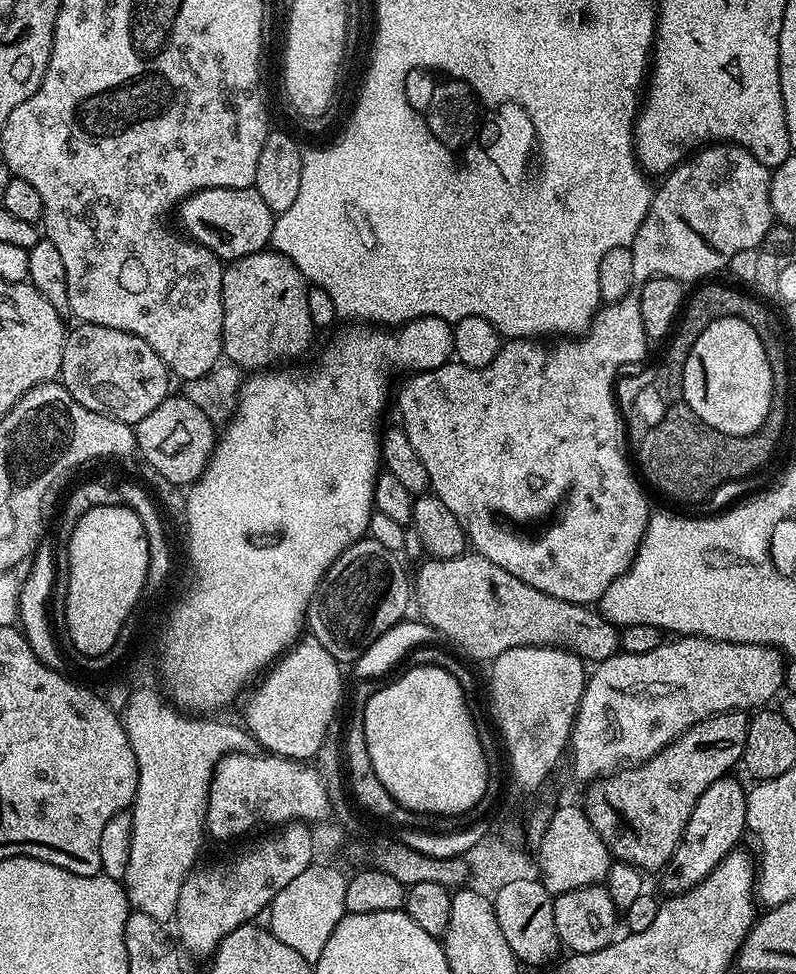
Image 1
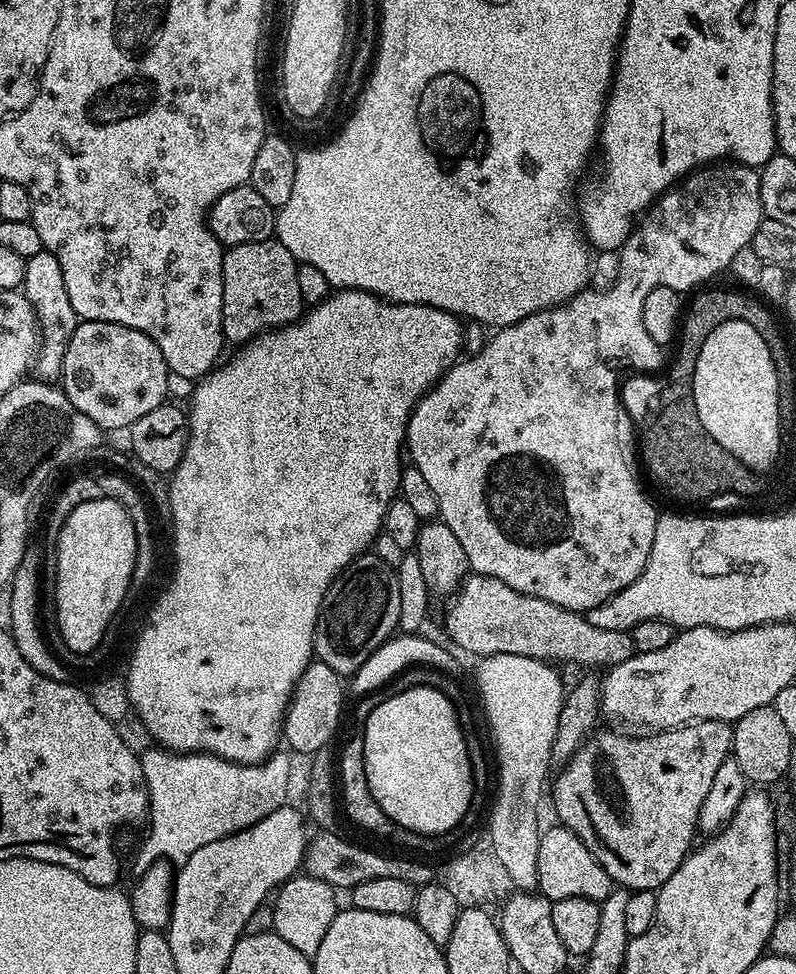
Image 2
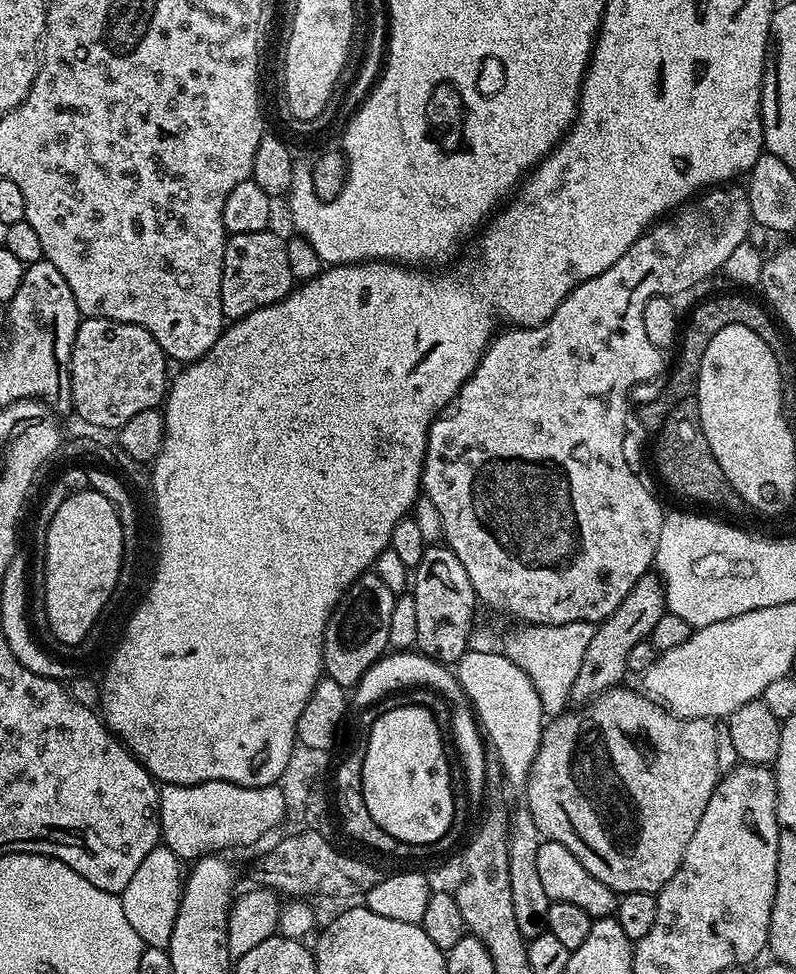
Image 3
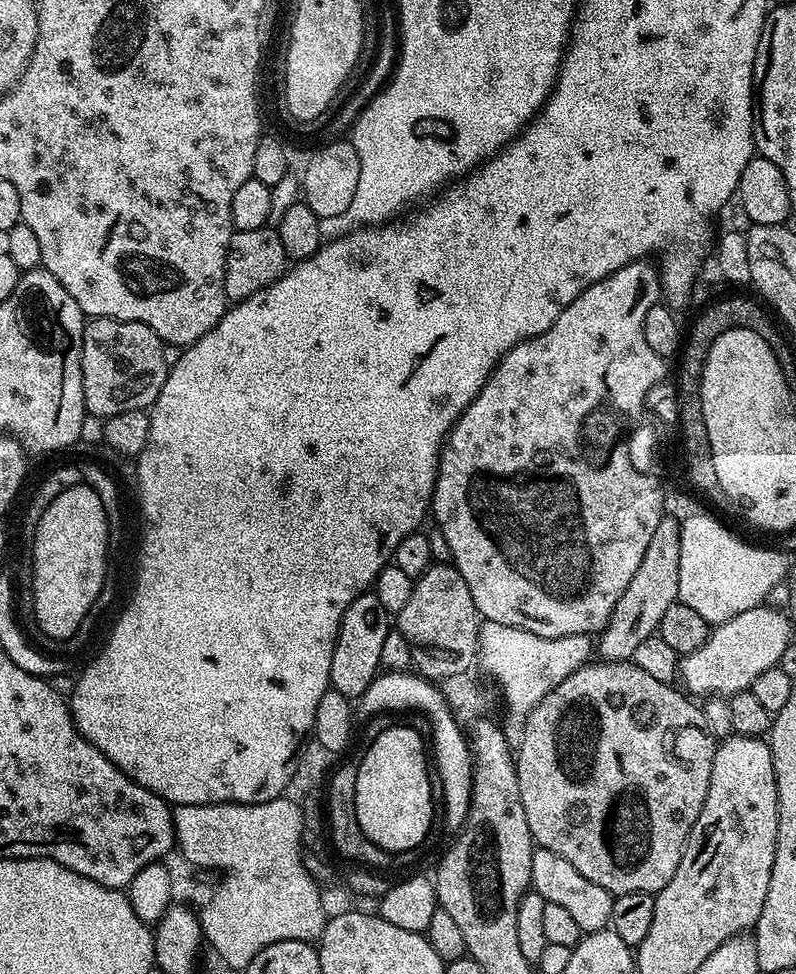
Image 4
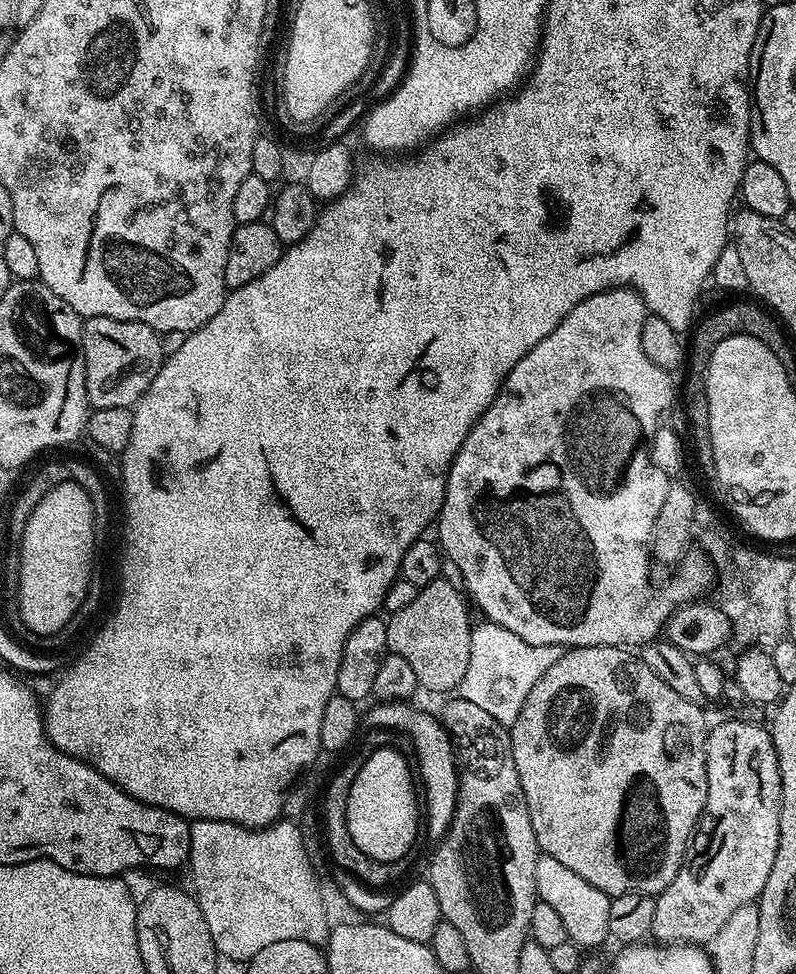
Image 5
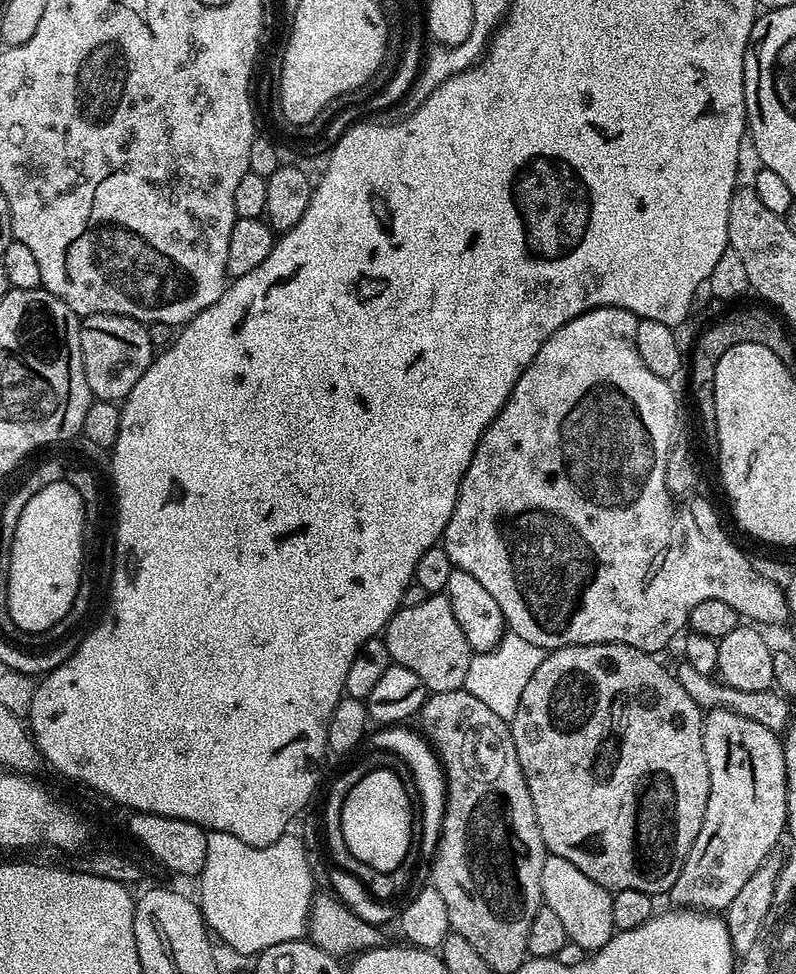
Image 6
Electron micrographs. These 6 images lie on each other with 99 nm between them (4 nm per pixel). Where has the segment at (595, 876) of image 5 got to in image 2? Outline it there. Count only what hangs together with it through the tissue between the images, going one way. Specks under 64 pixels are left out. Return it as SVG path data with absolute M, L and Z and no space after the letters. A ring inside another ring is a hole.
M698 720L691 726L655 734L612 731L616 732L597 731L589 736L568 765L559 769L560 777L550 784L552 808L560 819L557 821L576 834L586 850L598 858L598 866L610 874L613 885L634 892L659 890L694 847L692 839L698 836L696 823L702 801L710 791L718 766L730 759L732 724L726 720Z

